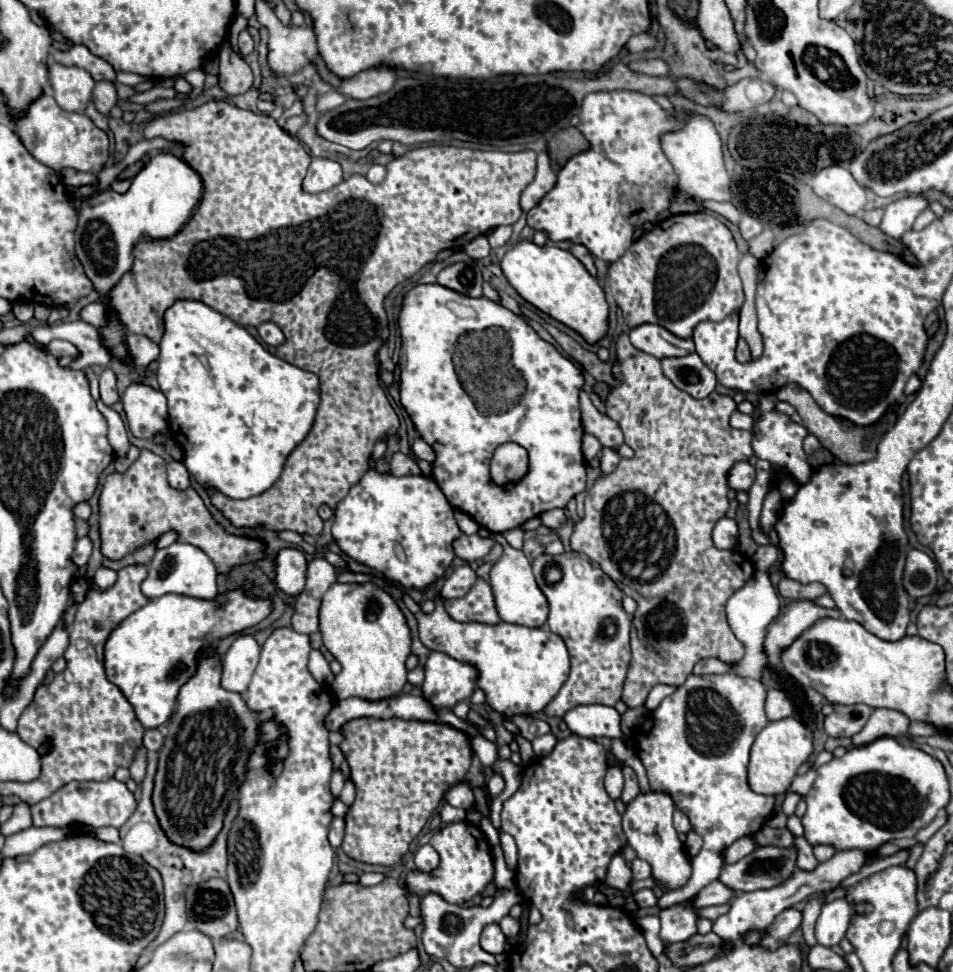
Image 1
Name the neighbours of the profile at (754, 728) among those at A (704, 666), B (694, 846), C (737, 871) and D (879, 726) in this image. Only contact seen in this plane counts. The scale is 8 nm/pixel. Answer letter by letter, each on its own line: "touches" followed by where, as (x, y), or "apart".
A: touches (711, 674)
B: touches (702, 841)
C: touches (720, 870)
D: apart

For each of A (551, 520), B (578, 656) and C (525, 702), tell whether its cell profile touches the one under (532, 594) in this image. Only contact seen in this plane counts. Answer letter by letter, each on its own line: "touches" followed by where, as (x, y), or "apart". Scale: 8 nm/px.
A: apart
B: touches (542, 593)
C: touches (523, 625)

